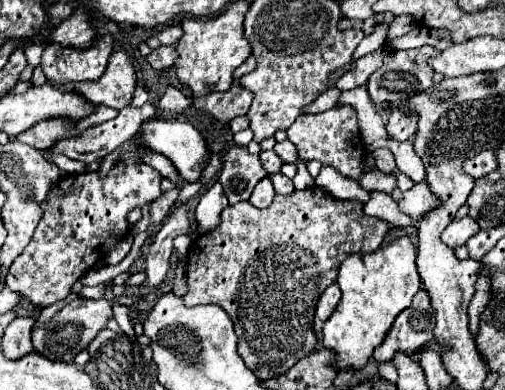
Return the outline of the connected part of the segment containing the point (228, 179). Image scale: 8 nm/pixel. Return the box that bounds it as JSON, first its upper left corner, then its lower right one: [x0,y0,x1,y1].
[218,147,266,205]

